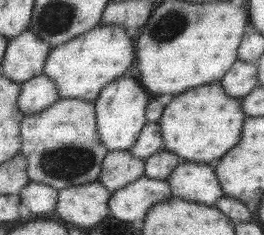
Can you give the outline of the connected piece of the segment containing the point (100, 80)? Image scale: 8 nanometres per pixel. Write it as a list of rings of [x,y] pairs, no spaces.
[[[99,25],[52,48],[42,73],[55,82],[61,98],[93,102],[108,83],[127,75],[135,58],[131,31],[118,25]]]

